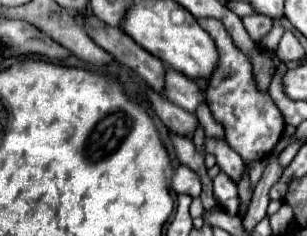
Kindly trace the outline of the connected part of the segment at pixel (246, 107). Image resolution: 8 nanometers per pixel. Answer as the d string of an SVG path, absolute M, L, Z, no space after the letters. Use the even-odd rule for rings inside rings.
M198 18L198 24L210 34L210 38L216 44L216 52L218 52L216 70L214 70L214 74L210 78L210 84L208 84L208 90L206 90L206 104L212 112L212 118L222 124L224 140L244 160L244 174L242 174L242 180L238 182L238 196L240 196L238 216L244 216L246 210L248 210L250 198L252 198L252 184L250 184L250 178L248 178L248 164L270 156L270 152L274 150L274 146L282 138L284 118L282 118L280 110L276 108L276 104L272 102L272 98L268 96L268 92L258 92L256 90L256 82L252 78L252 64L250 64L248 56L242 54L234 46L234 42L228 36L224 24L216 18Z

